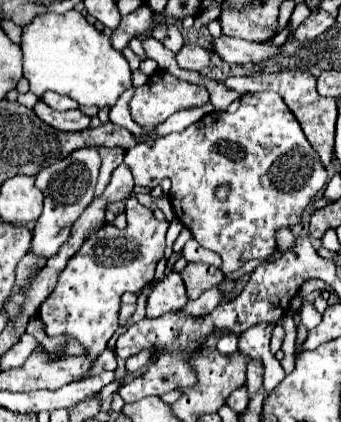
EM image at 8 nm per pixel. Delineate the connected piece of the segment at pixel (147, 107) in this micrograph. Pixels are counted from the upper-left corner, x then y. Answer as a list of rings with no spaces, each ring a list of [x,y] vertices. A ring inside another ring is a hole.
[[[158,70],[150,76],[148,84],[136,88],[132,100],[130,100],[130,114],[132,114],[132,120],[144,130],[142,136],[134,136],[136,142],[150,142],[150,140],[156,140],[156,134],[154,134],[154,128],[158,124],[162,124],[168,116],[172,116],[174,112],[180,112],[184,108],[196,108],[196,106],[204,106],[208,102],[208,90],[202,88],[202,86],[196,86],[196,84],[188,84],[184,80],[178,80],[176,76],[164,72],[164,70]]]

